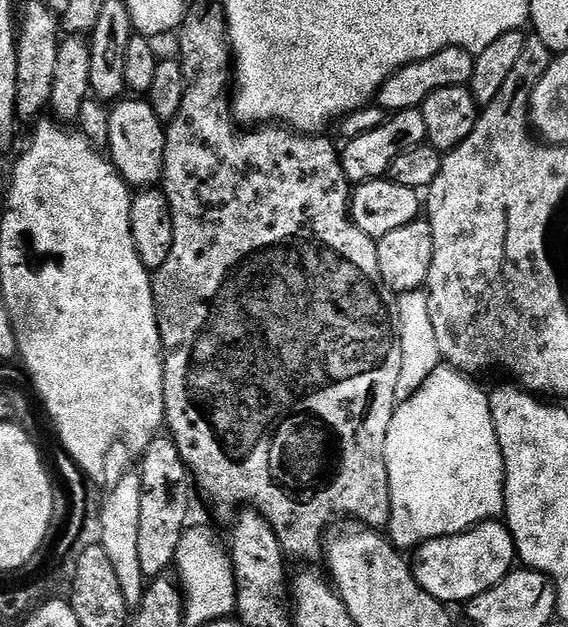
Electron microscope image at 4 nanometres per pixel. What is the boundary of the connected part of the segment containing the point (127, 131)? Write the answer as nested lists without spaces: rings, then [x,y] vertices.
[[[120,99],[115,102],[108,119],[107,156],[120,172],[120,177],[129,187],[152,187],[164,175],[164,130],[165,126],[154,115],[152,106],[144,99]]]

